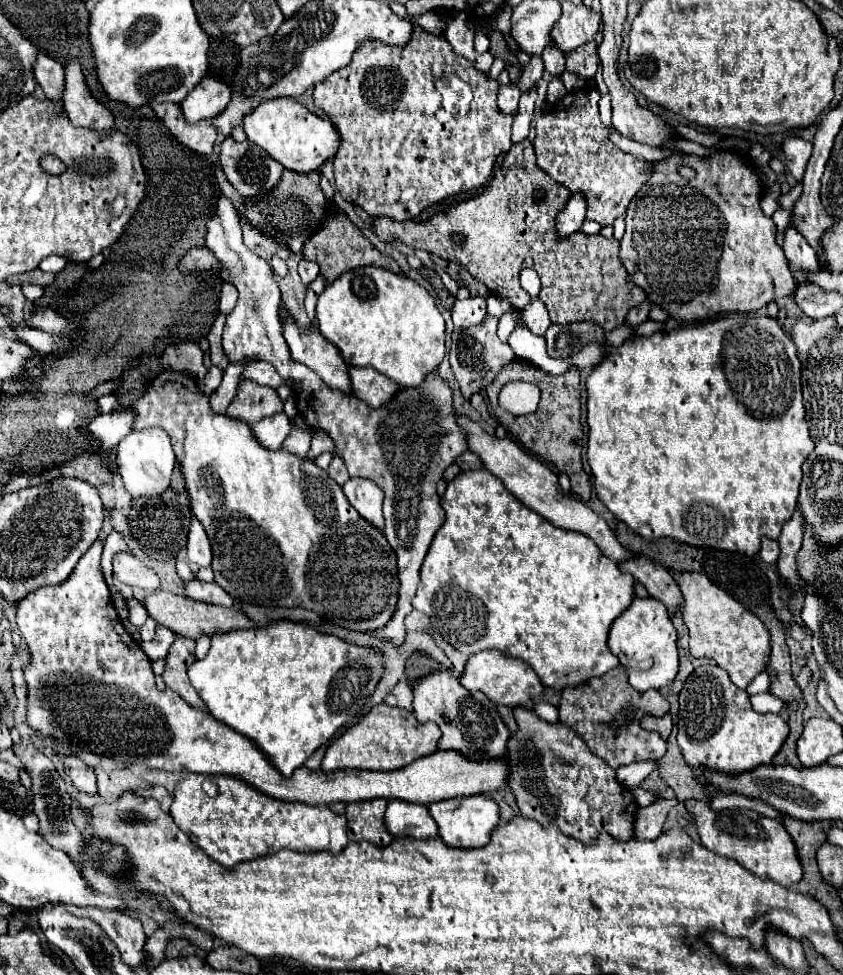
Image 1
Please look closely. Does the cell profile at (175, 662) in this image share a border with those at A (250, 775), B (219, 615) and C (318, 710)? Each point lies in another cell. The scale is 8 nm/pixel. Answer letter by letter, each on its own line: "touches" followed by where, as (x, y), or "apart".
A: touches (187, 701)
B: touches (187, 637)
C: touches (195, 689)

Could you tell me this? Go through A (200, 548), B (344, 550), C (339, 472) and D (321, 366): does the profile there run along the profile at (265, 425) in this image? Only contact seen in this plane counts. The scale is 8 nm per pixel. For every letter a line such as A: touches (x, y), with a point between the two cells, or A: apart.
A: apart
B: touches (261, 443)
C: apart
D: apart

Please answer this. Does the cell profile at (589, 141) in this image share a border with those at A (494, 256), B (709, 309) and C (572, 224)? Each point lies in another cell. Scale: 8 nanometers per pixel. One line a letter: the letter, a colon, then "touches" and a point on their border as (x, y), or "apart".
A: touches (547, 173)
B: touches (640, 188)
C: touches (585, 200)

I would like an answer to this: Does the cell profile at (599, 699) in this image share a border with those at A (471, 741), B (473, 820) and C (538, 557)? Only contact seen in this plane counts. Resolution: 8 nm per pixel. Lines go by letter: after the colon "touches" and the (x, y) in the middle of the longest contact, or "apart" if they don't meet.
A: apart
B: apart
C: touches (590, 678)

